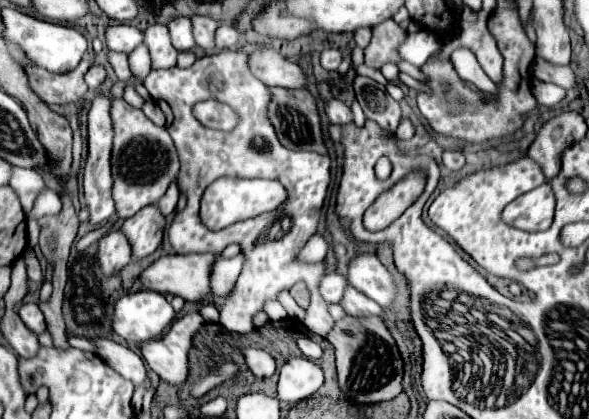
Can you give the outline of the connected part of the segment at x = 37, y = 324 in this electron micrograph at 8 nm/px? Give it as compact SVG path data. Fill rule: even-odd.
M33 302L21 304L21 306L19 306L19 316L21 316L21 320L23 320L35 334L45 332L45 328L47 328L45 316L43 316L43 312L39 310L37 304L33 304Z

